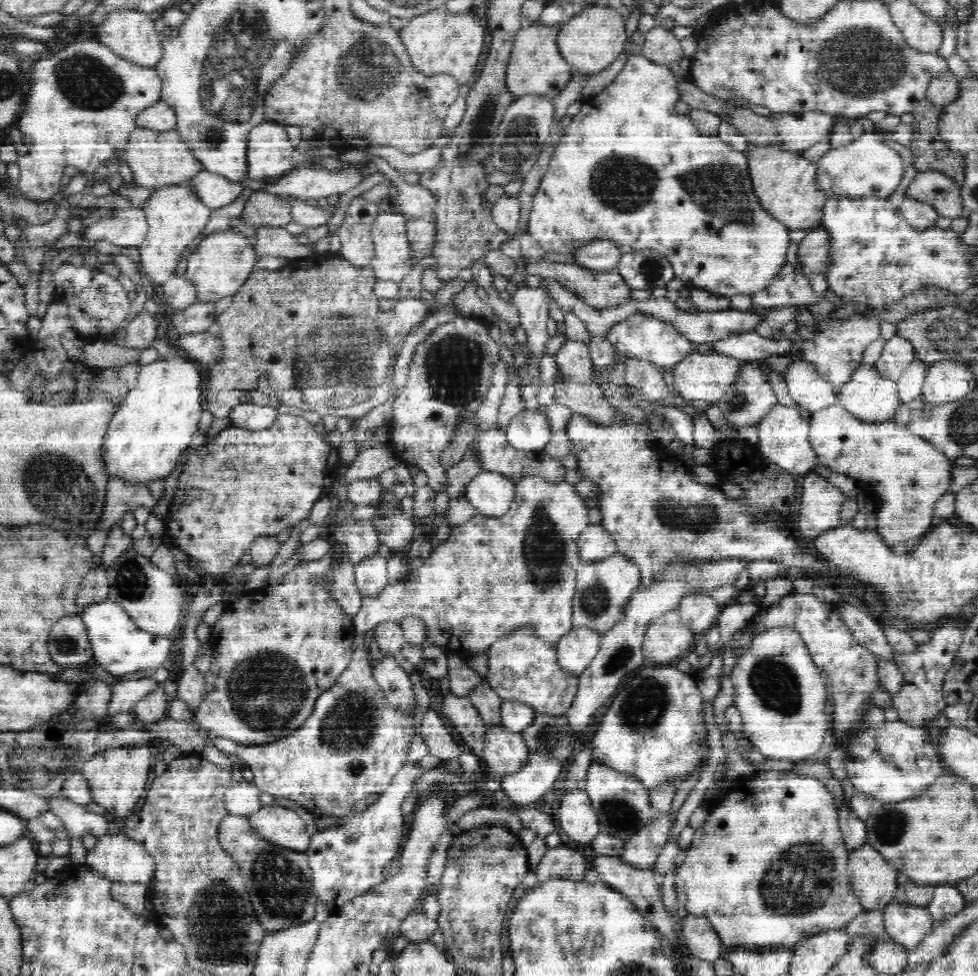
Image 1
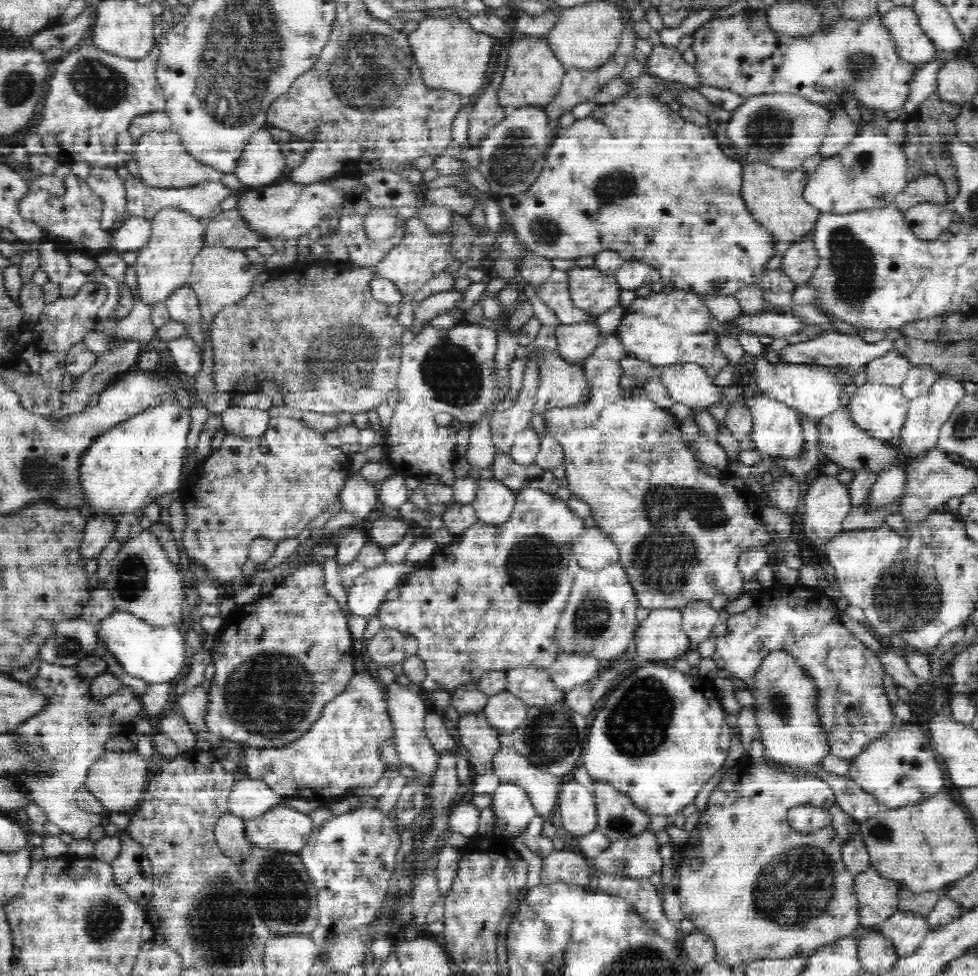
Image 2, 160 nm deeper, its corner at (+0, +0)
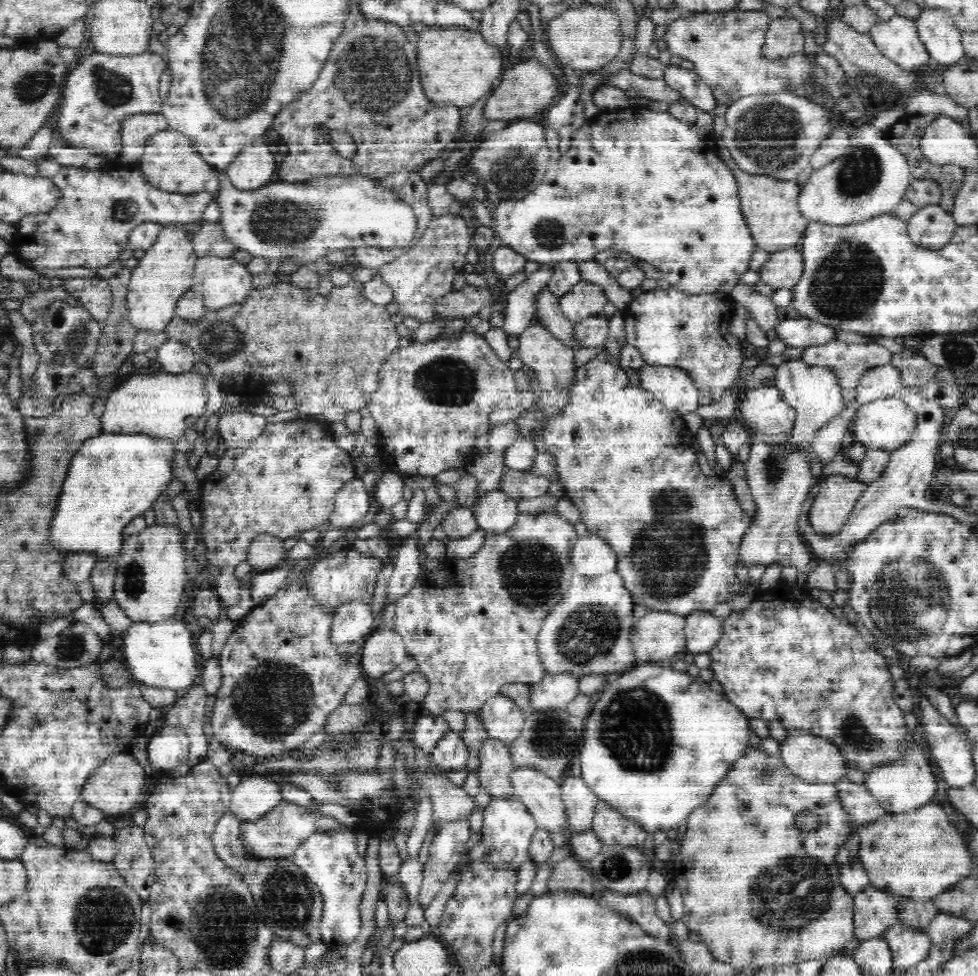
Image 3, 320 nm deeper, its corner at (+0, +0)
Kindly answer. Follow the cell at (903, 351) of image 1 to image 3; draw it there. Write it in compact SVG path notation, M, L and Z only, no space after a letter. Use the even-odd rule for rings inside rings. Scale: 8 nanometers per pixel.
M891 363L879 365L870 368L862 376L856 388L855 398L860 404L864 404L882 396L892 396L904 388L904 377L898 367Z

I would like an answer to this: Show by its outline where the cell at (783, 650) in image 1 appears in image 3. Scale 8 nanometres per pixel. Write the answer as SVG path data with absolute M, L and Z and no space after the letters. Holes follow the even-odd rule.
M786 728L786 737L782 742L778 742L778 756L796 776L808 782L832 784L844 777L846 764L844 764L840 751L832 744L832 741L816 736L809 730L802 730L801 728L790 730Z

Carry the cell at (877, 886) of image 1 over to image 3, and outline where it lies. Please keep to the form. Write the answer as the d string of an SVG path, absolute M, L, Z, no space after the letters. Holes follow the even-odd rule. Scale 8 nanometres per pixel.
M869 883L853 897L855 937L860 941L883 936L890 926L897 924L899 895Z

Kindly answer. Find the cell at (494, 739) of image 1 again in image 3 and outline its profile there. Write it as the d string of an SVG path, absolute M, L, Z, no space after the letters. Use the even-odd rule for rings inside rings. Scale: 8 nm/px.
M510 766L508 774L513 793L524 802L539 828L562 832L567 819L561 800L561 780L556 780L544 769L531 766Z

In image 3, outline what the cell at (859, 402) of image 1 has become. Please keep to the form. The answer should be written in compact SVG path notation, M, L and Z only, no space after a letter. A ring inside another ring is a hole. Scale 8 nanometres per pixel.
M897 392L892 396L882 396L882 398L860 404L853 420L852 429L856 434L858 443L862 443L862 445L871 449L892 451L898 449L910 439L910 430L912 430L914 424L916 424L914 411Z

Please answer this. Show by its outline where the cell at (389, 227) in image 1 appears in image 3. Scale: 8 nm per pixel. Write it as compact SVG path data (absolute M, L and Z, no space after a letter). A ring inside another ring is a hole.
M434 217L427 223L420 240L398 258L375 268L378 274L394 291L403 316L416 317L420 322L439 317L433 312L433 305L451 291L452 281L462 271L466 257L472 252L472 235L462 217Z

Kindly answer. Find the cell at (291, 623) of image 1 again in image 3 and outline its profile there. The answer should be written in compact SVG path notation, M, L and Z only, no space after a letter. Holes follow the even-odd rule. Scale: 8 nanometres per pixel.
M293 579L291 581L291 584L286 585L282 589L279 589L276 593L272 594L268 600L265 600L264 602L255 605L250 613L246 614L244 617L241 618L241 620L235 620L235 629L232 631L232 633L229 635L225 645L223 646L223 649L221 650L221 656L219 658L219 666L220 666L220 673L221 673L221 684L220 688L216 692L216 701L214 703L214 706L212 708L212 718L210 718L210 726L212 726L212 732L213 736L216 736L218 738L219 742L223 743L226 748L231 751L234 749L239 749L243 751L246 754L249 754L250 756L255 755L258 758L261 757L270 757L274 756L276 754L281 754L284 750L290 750L290 749L296 749L299 747L301 744L306 742L308 738L312 736L312 734L316 734L316 732L320 732L320 728L322 728L326 722L326 718L328 718L328 714L336 708L339 704L342 704L344 701L344 696L346 696L346 692L348 692L348 688L352 686L352 683L359 678L363 673L362 673L362 668L360 666L354 665L352 663L349 663L345 657L345 655L339 654L338 653L338 644L336 644L332 640L332 623L334 622L334 615L336 614L336 609L338 606L332 606L332 608L327 608L319 598L315 597L315 594L312 593L312 588L308 587L308 580L307 586L302 586L302 584L297 584L298 580Z

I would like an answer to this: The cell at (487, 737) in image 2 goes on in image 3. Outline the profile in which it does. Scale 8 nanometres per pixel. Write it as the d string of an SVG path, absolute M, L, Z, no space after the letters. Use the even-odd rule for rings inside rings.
M484 738L480 748L478 748L478 766L476 772L480 778L481 787L483 787L492 798L510 797L513 796L512 783L509 776L510 766L513 762L510 760L510 751L506 741L498 740L497 738Z

